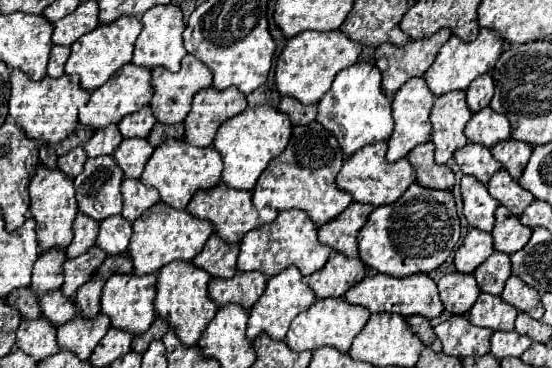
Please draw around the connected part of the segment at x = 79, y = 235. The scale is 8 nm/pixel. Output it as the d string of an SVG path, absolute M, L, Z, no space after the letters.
M78 212L76 220L74 220L74 240L72 244L66 248L68 258L76 258L84 252L88 252L94 244L96 244L96 236L98 236L98 220L92 220L90 216Z

